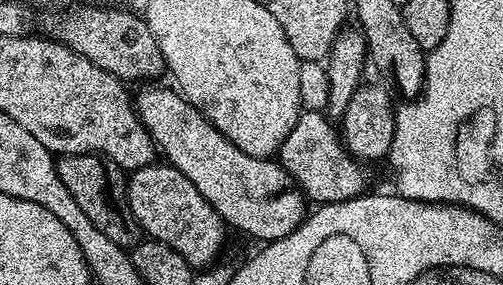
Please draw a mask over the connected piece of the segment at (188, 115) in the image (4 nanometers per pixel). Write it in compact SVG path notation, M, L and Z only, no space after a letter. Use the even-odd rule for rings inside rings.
M157 83L150 84L142 88L145 90L141 94L136 94L137 115L145 124L145 130L153 136L153 144L157 146L160 156L168 164L183 171L183 175L187 175L191 183L195 183L199 195L203 195L203 199L207 199L207 203L215 207L215 211L225 220L230 230L238 229L239 232L254 237L257 243L268 243L291 235L291 231L295 231L305 222L307 198L297 185L297 180L280 163L239 151L239 147L235 147L235 143L231 143L231 139L227 139L223 131L216 129L176 88L160 89L159 86Z

